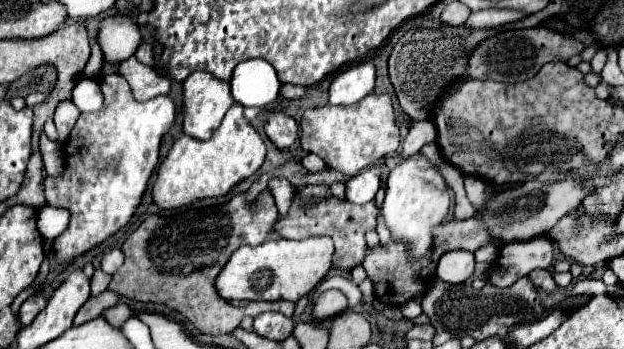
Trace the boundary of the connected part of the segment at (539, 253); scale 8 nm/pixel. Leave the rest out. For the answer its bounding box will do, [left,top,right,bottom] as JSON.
[489,237,553,287]

